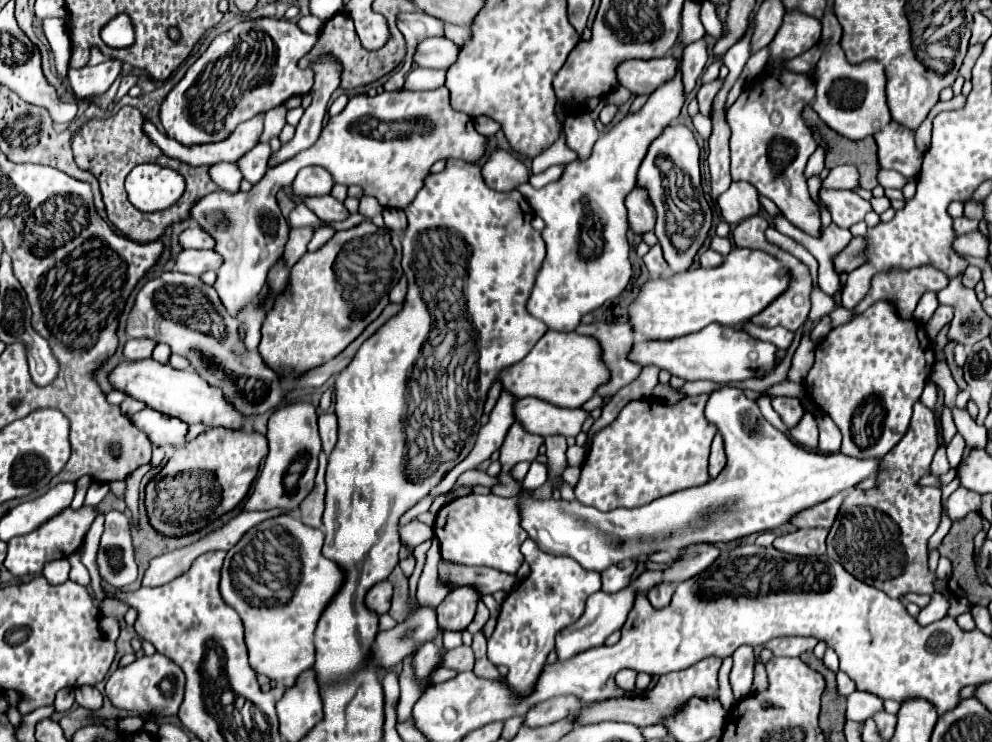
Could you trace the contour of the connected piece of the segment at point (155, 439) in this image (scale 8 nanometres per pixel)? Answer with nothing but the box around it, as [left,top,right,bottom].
[130,408,188,448]

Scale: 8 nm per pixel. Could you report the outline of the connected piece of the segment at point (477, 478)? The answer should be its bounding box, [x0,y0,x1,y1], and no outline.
[449,469,498,493]

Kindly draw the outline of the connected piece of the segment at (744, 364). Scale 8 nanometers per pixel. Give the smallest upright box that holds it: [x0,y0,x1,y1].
[628,322,776,382]

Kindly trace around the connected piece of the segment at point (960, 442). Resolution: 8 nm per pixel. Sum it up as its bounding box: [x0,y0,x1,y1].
[946,432,966,468]

